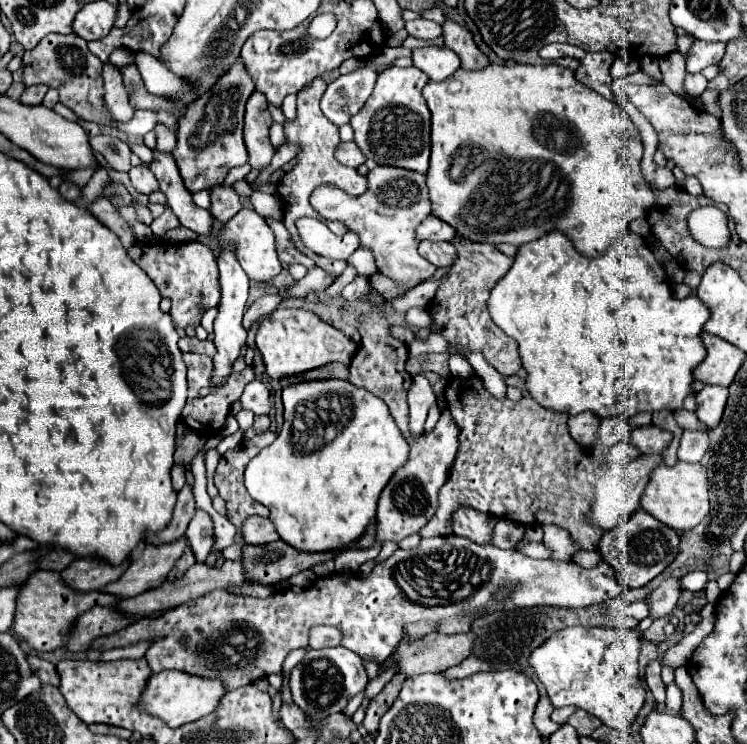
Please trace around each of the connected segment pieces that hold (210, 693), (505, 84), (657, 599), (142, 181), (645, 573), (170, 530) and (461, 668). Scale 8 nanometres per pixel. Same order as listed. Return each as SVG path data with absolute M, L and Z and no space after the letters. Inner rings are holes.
M161 671L153 673L147 681L147 685L141 691L141 697L137 701L137 709L143 713L149 713L153 717L159 717L169 727L179 727L191 721L197 721L205 715L209 715L215 705L219 703L219 697L223 695L223 685L219 685L219 679L203 679L203 677L191 677L179 671Z
M487 65L487 69L479 69L479 71L467 71L459 67L451 77L443 81L429 81L423 87L423 97L431 111L431 167L427 173L427 187L429 187L429 197L433 201L433 213L439 215L439 219L447 221L451 227L455 227L457 233L465 235L471 241L523 245L523 243L539 239L541 235L549 231L559 229L575 241L575 247L583 255L595 257L597 253L603 253L609 247L609 243L629 227L633 219L643 217L647 209L655 203L655 195L641 175L639 161L643 157L643 143L641 143L641 137L633 121L615 101L607 101L605 97L599 97L599 93L581 85L575 79L573 71L567 67L561 67L561 65L513 65L513 67ZM527 183L529 183L529 199L513 199L513 195ZM553 189L559 189L559 197L553 197L555 193Z
M669 577L667 581L663 581L651 595L649 613L653 615L653 619L659 619L659 617L671 613L675 609L675 605L677 605L679 595L681 595L679 577Z
M139 165L139 167L131 167L129 169L129 177L131 177L131 183L137 191L149 195L151 191L157 191L159 185L155 181L155 175L151 173L151 169L147 165Z
M637 511L623 525L617 525L615 529L607 531L597 549L601 557L615 569L619 581L627 585L627 589L635 589L645 587L651 579L655 579L673 563L679 551L679 535L649 513Z
M185 485L177 493L177 505L175 505L173 519L167 525L167 529L163 529L161 533L155 533L155 535L147 535L147 541L159 545L159 541L175 541L175 537L183 537L195 511L197 509L195 509L195 501L193 501L193 489L189 485Z
M467 657L467 659L461 661L459 665L443 671L441 675L447 677L447 679L463 679L463 677L469 677L469 675L473 675L473 673L477 673L477 671L487 671L487 663L485 663L485 661L479 661L479 659L475 659L475 657Z

